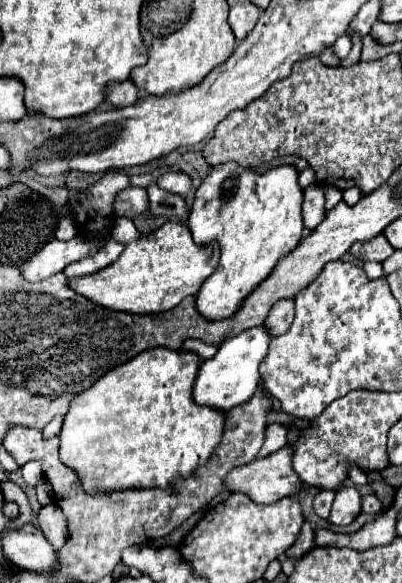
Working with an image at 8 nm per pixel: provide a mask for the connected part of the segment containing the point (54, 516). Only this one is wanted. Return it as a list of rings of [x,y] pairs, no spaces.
[[[54,505],[42,507],[36,515],[36,525],[44,533],[44,537],[50,541],[52,547],[60,549],[66,543],[66,537],[68,537],[66,517],[62,515],[62,511],[58,511],[58,507]]]

